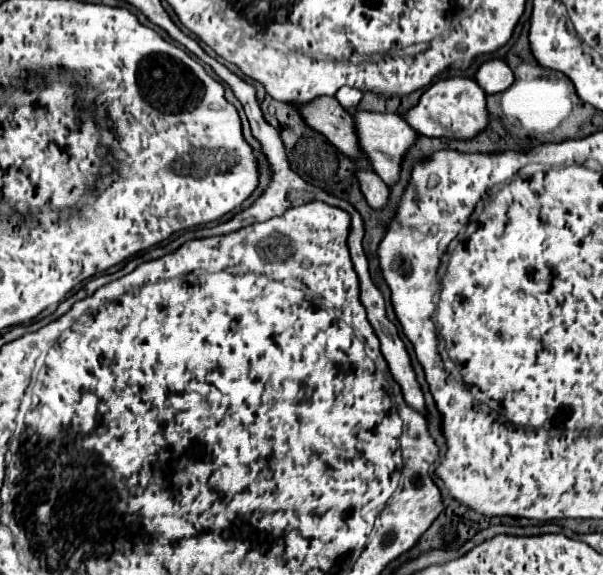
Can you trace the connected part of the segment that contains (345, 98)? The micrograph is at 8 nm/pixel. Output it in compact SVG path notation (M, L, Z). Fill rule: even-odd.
M341 87L339 91L337 91L337 101L345 107L345 109L355 109L357 107L357 103L361 101L361 97L363 97L363 93L359 91L359 89L353 89L353 87Z

